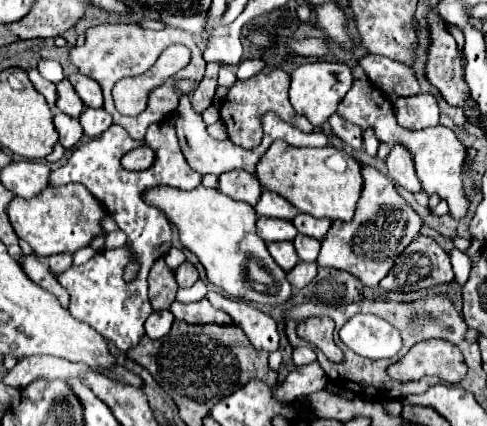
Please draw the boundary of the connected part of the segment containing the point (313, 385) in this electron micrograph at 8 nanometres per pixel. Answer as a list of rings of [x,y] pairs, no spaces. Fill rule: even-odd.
[[[312,362],[308,366],[302,366],[302,368],[296,368],[294,372],[288,374],[286,380],[282,380],[274,390],[272,394],[280,400],[280,402],[292,402],[296,400],[296,396],[308,396],[308,394],[314,394],[318,390],[324,388],[324,384],[328,382],[324,370],[320,368],[318,362]]]

